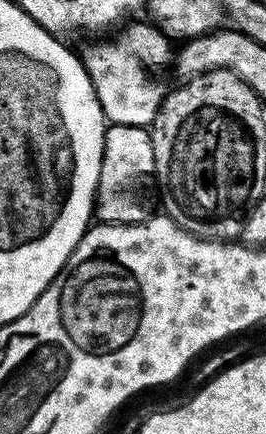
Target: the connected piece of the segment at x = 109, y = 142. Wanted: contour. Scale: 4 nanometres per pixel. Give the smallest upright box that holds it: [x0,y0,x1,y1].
[95,124,154,223]

